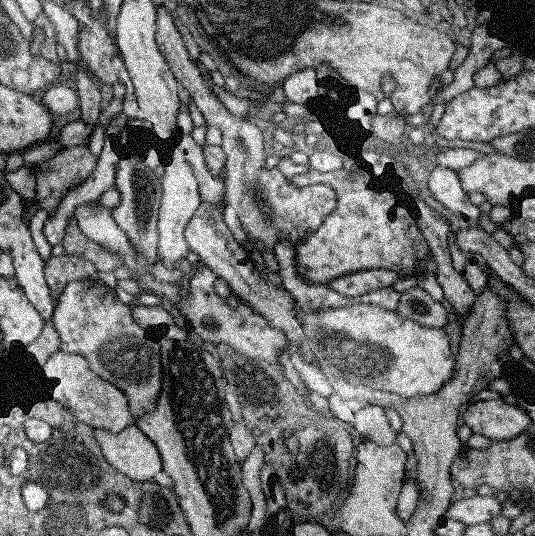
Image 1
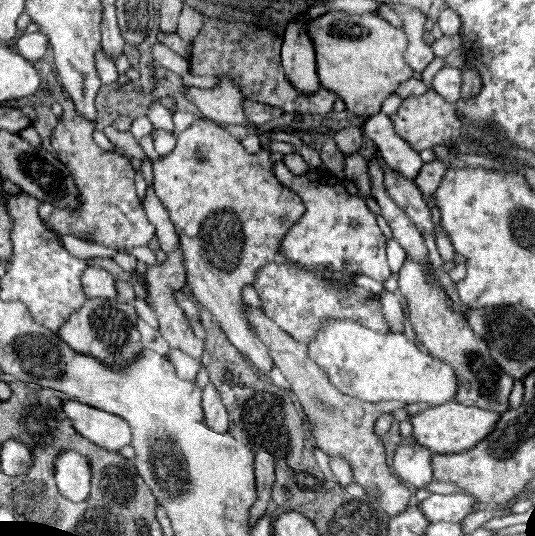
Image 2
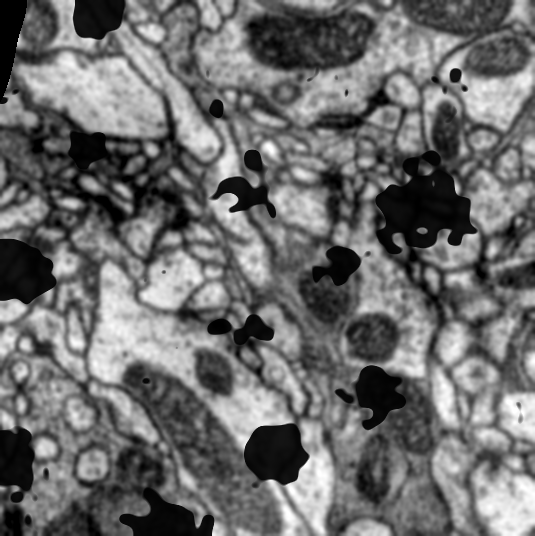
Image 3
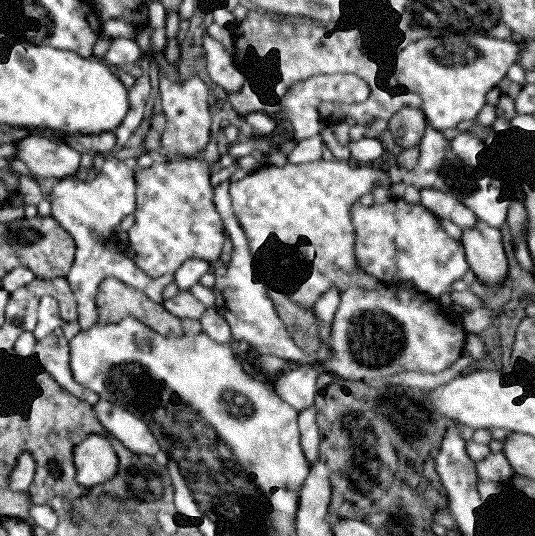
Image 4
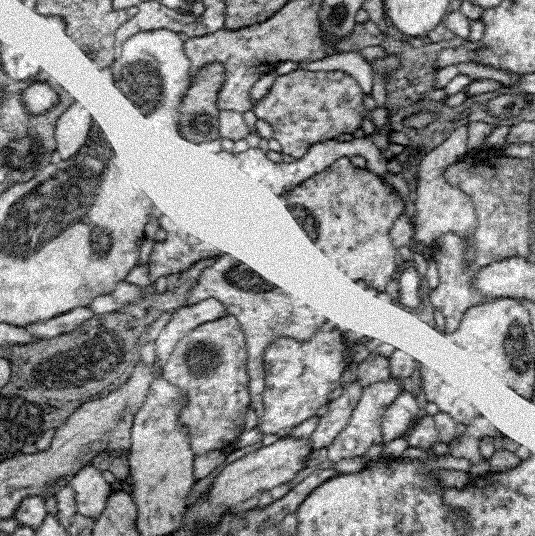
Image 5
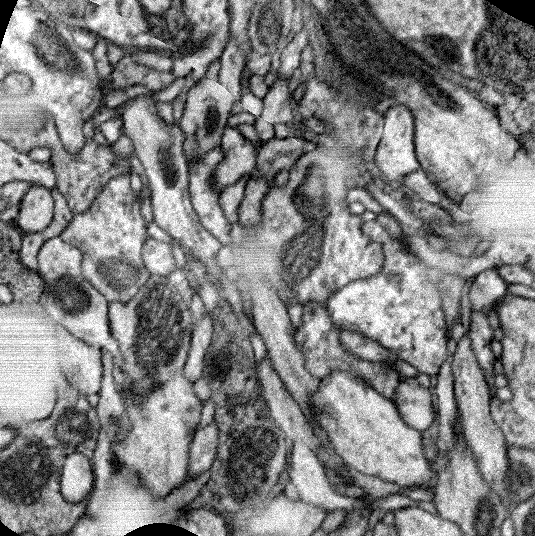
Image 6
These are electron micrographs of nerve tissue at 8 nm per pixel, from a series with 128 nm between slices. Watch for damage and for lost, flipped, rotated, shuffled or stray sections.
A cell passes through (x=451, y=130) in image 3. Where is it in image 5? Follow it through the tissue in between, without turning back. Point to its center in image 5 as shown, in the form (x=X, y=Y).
(x=364, y=430)

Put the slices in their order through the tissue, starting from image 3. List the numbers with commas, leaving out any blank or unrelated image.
3, 4, 5, 2, 6, 1

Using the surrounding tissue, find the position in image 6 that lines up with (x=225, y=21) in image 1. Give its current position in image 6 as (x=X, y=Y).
(x=329, y=35)

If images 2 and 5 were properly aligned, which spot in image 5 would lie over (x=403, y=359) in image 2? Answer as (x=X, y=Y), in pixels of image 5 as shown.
(x=177, y=470)

